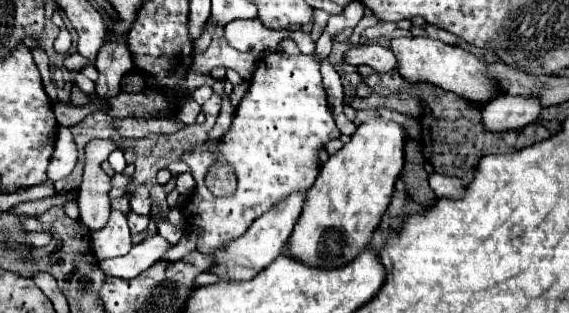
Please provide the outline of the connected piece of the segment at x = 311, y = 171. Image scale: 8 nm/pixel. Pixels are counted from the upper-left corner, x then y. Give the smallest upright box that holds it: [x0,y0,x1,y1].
[183,53,341,255]

